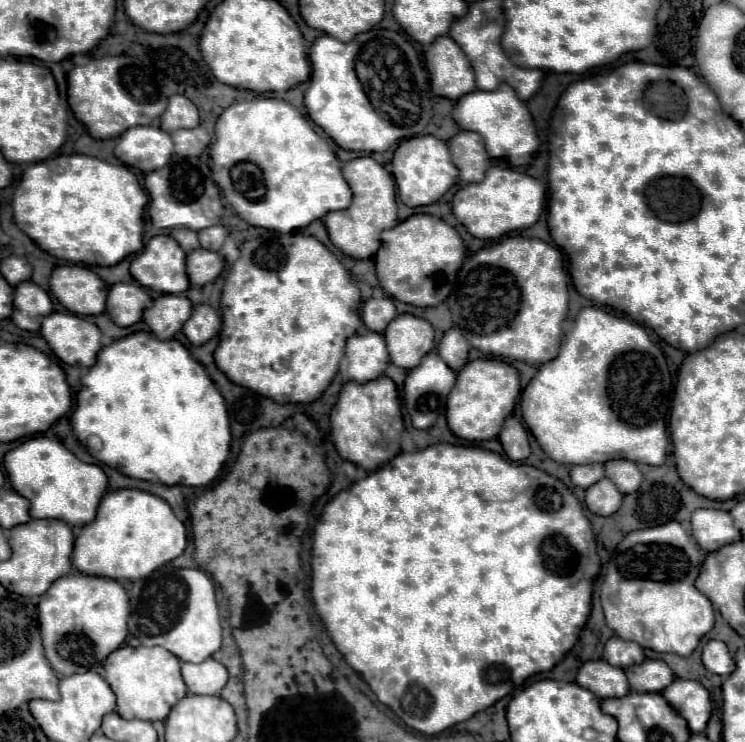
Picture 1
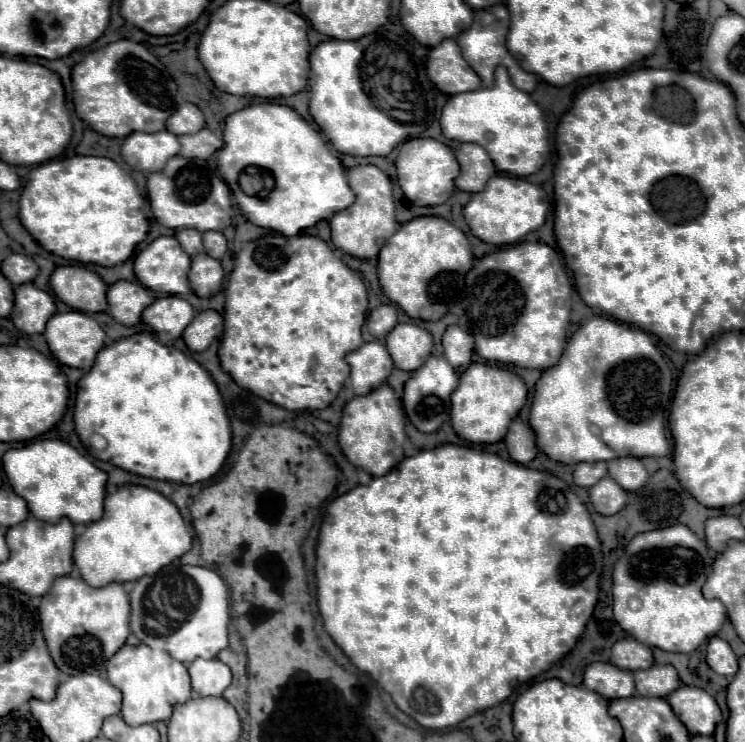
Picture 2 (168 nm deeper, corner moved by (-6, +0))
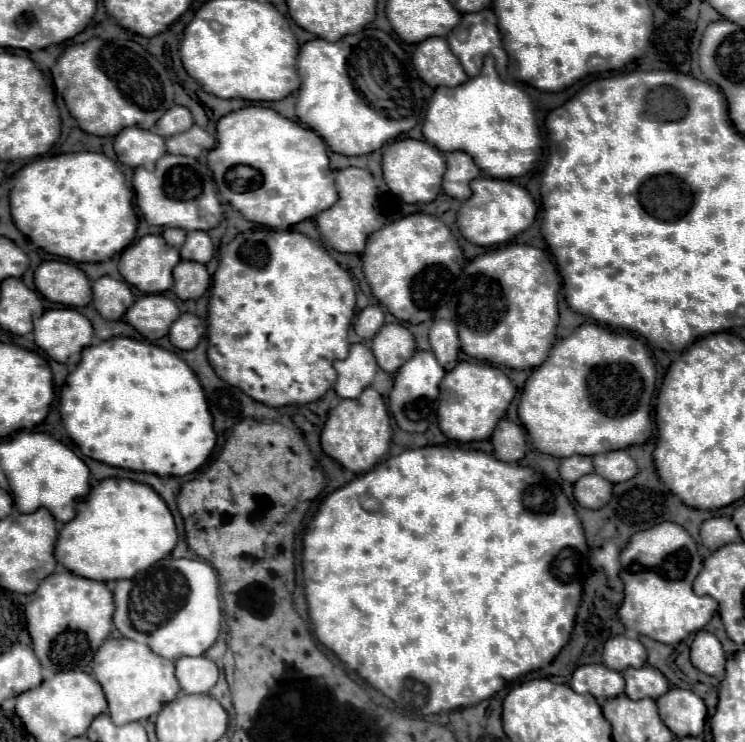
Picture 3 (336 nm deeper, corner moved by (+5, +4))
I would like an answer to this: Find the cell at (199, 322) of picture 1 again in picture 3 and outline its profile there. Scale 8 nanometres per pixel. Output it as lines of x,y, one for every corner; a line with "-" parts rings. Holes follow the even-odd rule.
182,313
170,329
170,343
182,351
190,351
198,345
202,333
204,323
192,313

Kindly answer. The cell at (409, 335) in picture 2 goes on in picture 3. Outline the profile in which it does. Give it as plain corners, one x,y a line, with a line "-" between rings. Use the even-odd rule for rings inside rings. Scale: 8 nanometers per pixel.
400,323
384,325
372,339
372,353
378,361
378,367
386,373
396,373
414,351
416,343
412,333

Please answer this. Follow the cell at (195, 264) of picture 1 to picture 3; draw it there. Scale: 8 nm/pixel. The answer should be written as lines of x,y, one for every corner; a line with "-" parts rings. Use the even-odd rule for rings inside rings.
180,261
176,265
174,273
174,293
178,299
200,299
208,285
210,285
210,275
204,265
196,261

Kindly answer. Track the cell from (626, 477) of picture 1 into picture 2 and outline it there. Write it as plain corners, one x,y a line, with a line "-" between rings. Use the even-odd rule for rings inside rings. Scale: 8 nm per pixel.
623,457
607,461
609,477
613,477
625,491
637,491
647,481
647,471
637,457

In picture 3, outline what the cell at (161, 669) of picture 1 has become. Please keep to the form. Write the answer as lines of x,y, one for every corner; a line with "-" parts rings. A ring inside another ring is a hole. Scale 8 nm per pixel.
106,639
92,659
92,671
96,681
102,685
108,713
116,725
126,725
132,721
144,721
156,715
164,703
172,701
180,691
178,679
174,675
174,661
168,661
148,649
144,643
128,639

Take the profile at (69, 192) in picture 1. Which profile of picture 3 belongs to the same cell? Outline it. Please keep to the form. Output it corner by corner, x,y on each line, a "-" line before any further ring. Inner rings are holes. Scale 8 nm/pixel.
64,153
54,157
40,157
24,165
10,191
10,211
16,227
40,249
56,257
72,259
76,263
100,263
122,253
136,237
134,193
124,183
124,173
104,153

